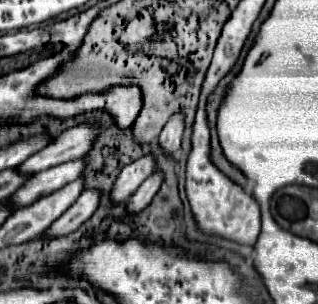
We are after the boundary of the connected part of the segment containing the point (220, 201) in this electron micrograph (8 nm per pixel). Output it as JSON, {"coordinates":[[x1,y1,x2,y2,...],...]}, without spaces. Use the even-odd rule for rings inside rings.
{"coordinates":[[212,67,206,73,206,79,202,83,200,101,196,109,196,119,192,125,192,151,188,155,186,163,186,197,196,221,196,227,202,233,218,235,228,241,236,241,240,245,254,245,256,237,260,233,260,209,258,203,250,193,234,185,226,175,222,175,210,161,210,131,206,125,206,97,212,93,216,83,222,79,226,69]]}

